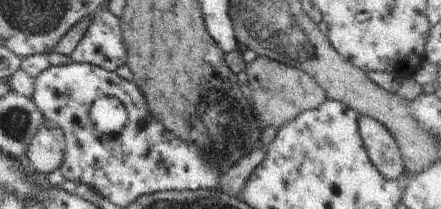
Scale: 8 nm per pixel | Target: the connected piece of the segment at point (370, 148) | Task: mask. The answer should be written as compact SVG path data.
M361 115L358 128L367 157L381 176L386 180L395 181L405 174L397 144L384 125Z

